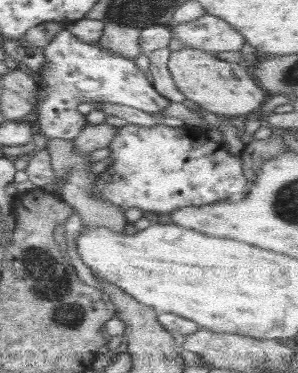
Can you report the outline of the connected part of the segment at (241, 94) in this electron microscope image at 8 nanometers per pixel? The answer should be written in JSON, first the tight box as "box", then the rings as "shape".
{"box":[168,48,267,117],"shape":[[[185,48],[172,52],[168,69],[177,89],[187,99],[197,103],[203,110],[221,117],[237,117],[239,114],[253,116],[257,106],[267,100],[267,91],[251,76],[247,69],[237,62],[227,62],[207,51]]]}

